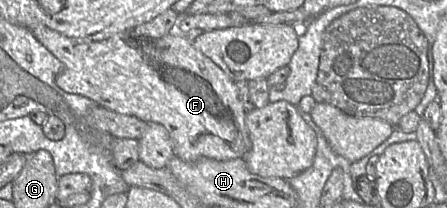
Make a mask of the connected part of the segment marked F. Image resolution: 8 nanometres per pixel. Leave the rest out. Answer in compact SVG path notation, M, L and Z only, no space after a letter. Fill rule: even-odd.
M177 22L168 34L160 38L136 35L134 28L101 41L68 37L44 25L37 25L30 30L64 65L64 69L56 77L59 88L87 97L111 111L135 116L146 123L163 125L173 142L174 155L181 160L194 162L205 157L226 161L245 158L250 151L251 141L245 124L246 112L238 95L236 82L194 47L193 40L179 30Z

